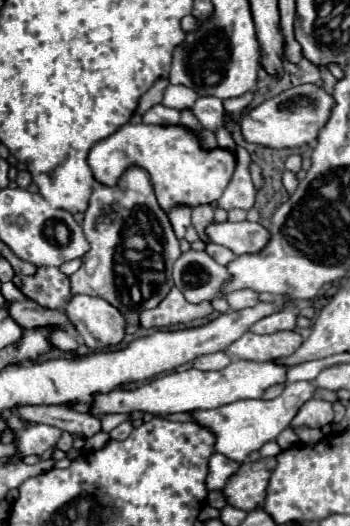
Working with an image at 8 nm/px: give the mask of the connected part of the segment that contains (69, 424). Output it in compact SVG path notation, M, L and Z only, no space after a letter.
M22 406L16 412L22 420L32 424L50 424L70 432L72 436L90 438L102 430L100 418L94 414L80 414L68 406Z

